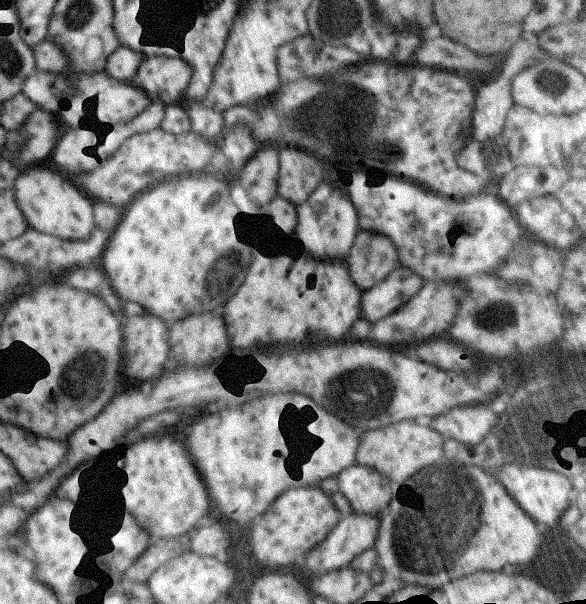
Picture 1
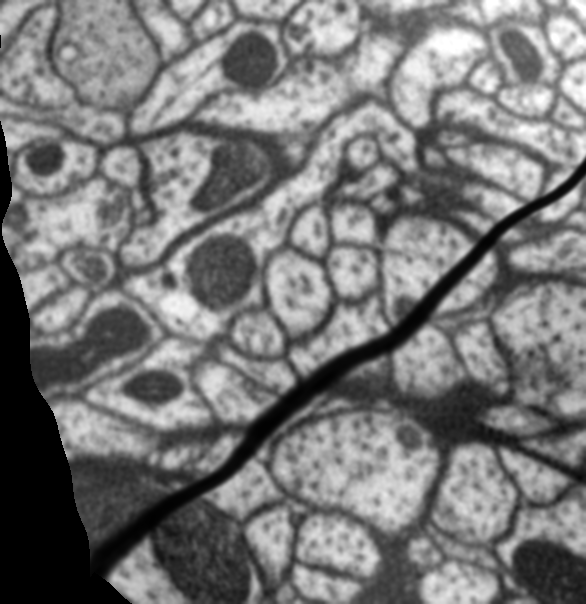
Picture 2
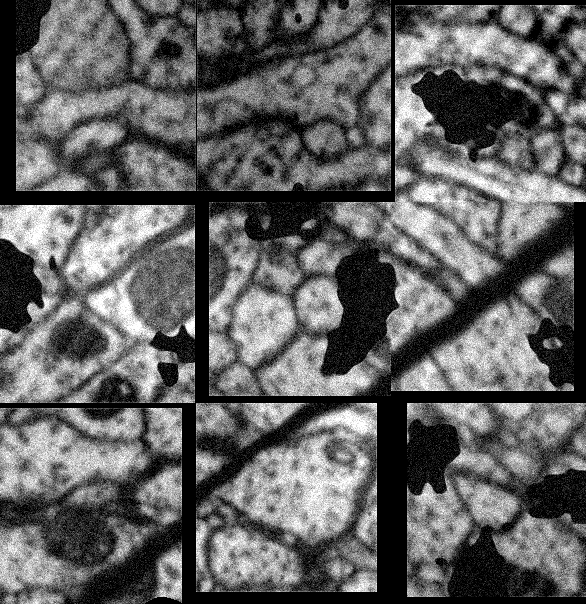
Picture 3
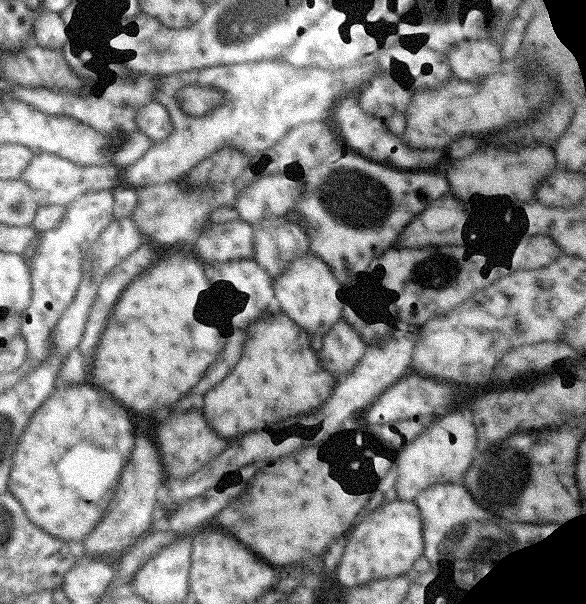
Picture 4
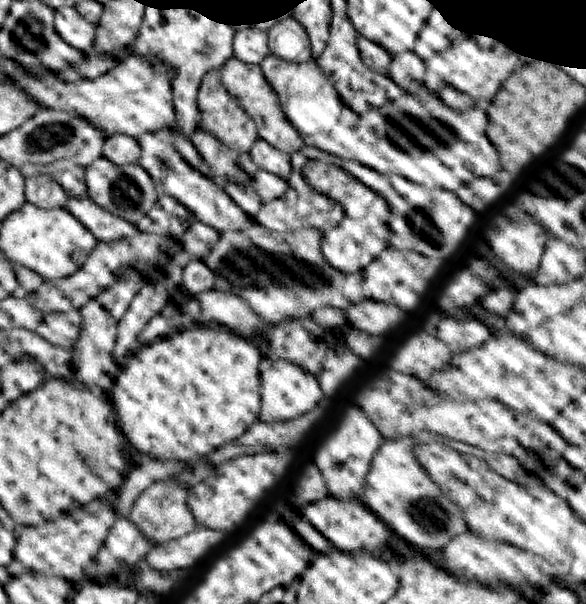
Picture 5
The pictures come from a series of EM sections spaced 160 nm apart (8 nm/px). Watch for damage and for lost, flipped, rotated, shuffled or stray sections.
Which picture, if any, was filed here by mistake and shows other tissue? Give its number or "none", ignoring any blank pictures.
none

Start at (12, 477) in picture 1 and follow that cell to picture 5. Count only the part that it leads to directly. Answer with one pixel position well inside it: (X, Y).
(35, 591)

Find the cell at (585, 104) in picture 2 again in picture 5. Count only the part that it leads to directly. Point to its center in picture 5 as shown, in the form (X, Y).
(104, 227)

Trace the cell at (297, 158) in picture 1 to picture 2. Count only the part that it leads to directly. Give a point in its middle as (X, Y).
(310, 234)

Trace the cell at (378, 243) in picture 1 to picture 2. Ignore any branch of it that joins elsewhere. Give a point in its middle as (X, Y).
(261, 335)

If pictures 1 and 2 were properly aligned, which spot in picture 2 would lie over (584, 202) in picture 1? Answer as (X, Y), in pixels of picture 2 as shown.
(32, 278)

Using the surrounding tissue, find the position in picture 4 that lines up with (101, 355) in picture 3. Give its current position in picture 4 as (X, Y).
(447, 232)

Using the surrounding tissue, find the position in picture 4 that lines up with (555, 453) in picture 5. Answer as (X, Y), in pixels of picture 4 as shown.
(556, 253)

